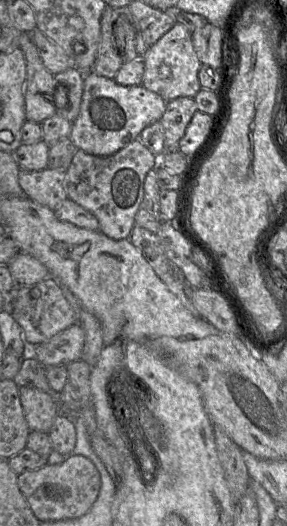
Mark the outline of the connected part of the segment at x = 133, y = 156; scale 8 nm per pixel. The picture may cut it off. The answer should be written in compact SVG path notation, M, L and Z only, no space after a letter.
M138 139L107 157L78 149L66 170L67 198L91 212L104 235L114 240L128 239L144 198L145 178L158 164L159 156L152 154Z

